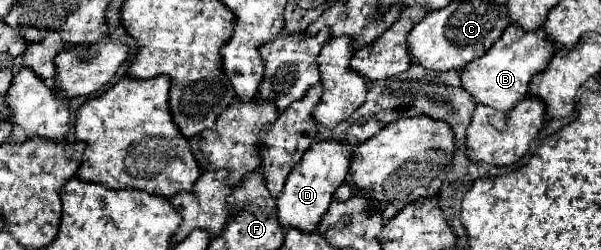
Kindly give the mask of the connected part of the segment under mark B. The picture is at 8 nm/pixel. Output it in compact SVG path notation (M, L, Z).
M510 24L502 38L482 56L464 66L462 70L462 86L474 96L478 104L488 104L496 110L510 110L516 102L524 100L528 94L528 82L534 74L548 68L554 46L542 38L542 28L536 32L526 32L518 24Z

